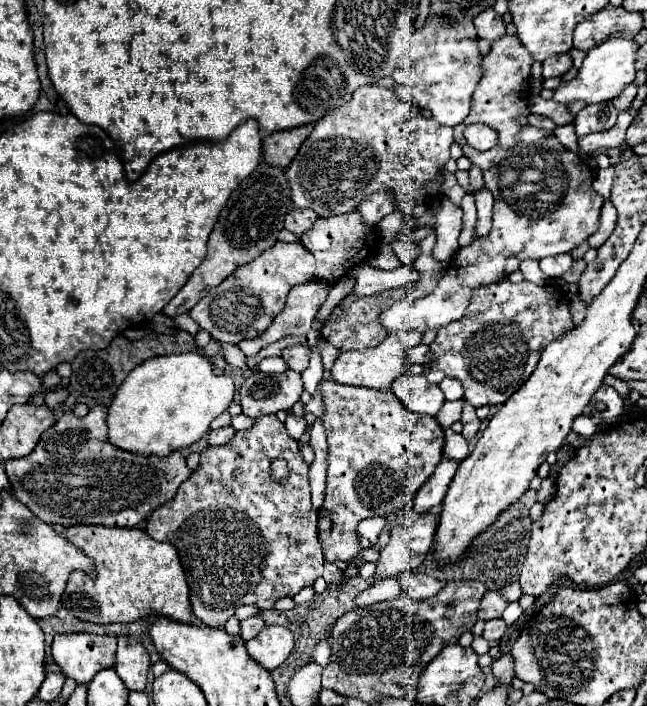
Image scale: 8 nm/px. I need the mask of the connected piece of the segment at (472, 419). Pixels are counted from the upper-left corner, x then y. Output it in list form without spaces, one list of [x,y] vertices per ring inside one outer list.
[[[462,400],[462,424],[464,424],[464,438],[472,440],[476,436],[476,432],[480,430],[480,420],[474,412],[474,406],[470,406],[466,400]]]

